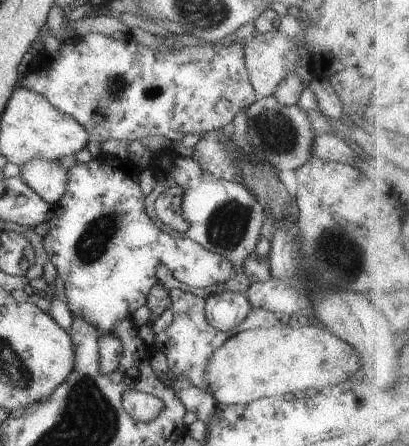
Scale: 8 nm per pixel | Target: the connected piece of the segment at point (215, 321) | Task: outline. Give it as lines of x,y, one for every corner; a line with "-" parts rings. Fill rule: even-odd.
223,291
206,298
204,311
208,323
218,331
229,331
237,326
251,311
245,293

